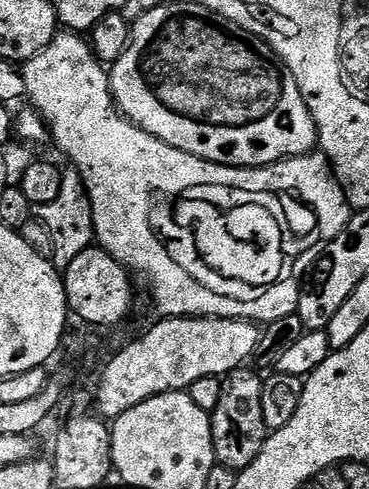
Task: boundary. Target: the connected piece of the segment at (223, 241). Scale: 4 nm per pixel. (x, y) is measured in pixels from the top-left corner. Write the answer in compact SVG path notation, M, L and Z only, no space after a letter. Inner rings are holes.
M59 30L54 40L38 55L25 60L22 76L26 86L28 103L46 122L49 138L70 155L69 162L79 170L80 177L86 186L91 199L92 217L94 218L94 238L97 246L107 251L118 263L135 276L143 275L150 291L154 294L154 303L158 306L158 315L162 317L209 317L212 319L248 319L259 325L276 321L280 317L295 314L298 309L298 298L302 292L304 276L316 258L316 252L323 245L330 243L348 225L352 208L346 200L340 181L334 176L330 163L321 153L298 155L294 159L283 159L267 167L225 167L207 159L196 157L192 153L184 153L140 129L130 122L114 101L110 91L110 77L107 68L94 56L89 42L81 34Z

